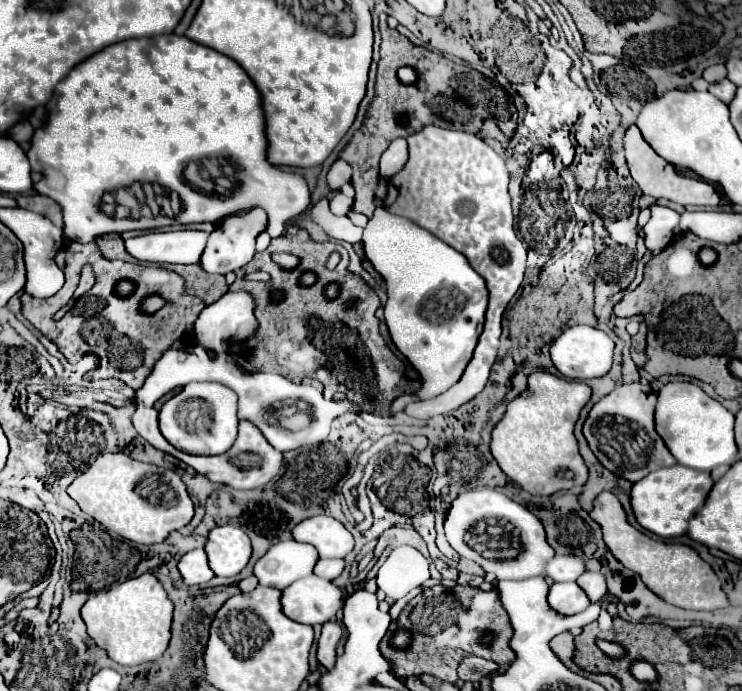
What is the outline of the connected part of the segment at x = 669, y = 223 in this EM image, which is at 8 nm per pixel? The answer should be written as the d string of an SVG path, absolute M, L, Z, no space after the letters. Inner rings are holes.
M653 204L651 220L643 228L647 250L651 250L653 254L659 254L663 248L667 248L677 224L679 224L679 214L675 210Z

